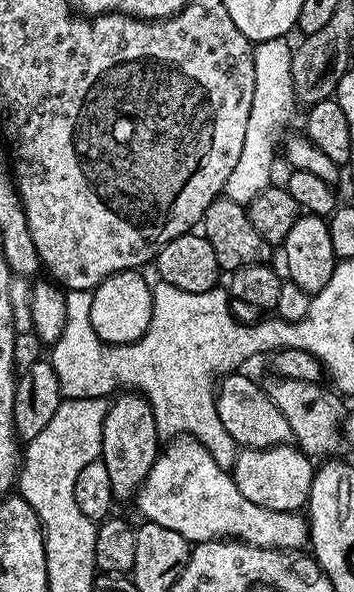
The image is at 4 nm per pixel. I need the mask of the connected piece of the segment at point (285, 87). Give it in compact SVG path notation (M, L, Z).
M287 37L275 38L257 43L253 47L254 56L254 97L250 108L250 119L246 126L246 141L242 153L230 172L224 185L225 197L246 206L258 193L271 185L274 168L274 154L283 135L282 130L293 120L298 108L298 95L294 88L292 72L293 45Z

